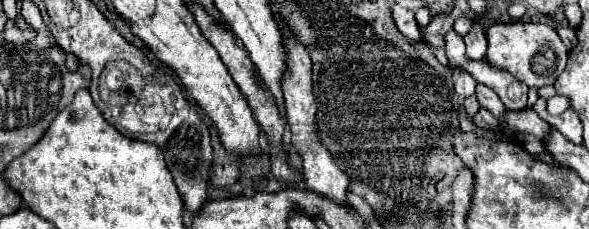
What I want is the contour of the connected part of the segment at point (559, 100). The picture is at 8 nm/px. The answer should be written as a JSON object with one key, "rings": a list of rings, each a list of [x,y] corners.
{"rings":[[[555,95],[547,100],[547,110],[552,115],[559,115],[570,108],[569,99],[562,95]]]}

